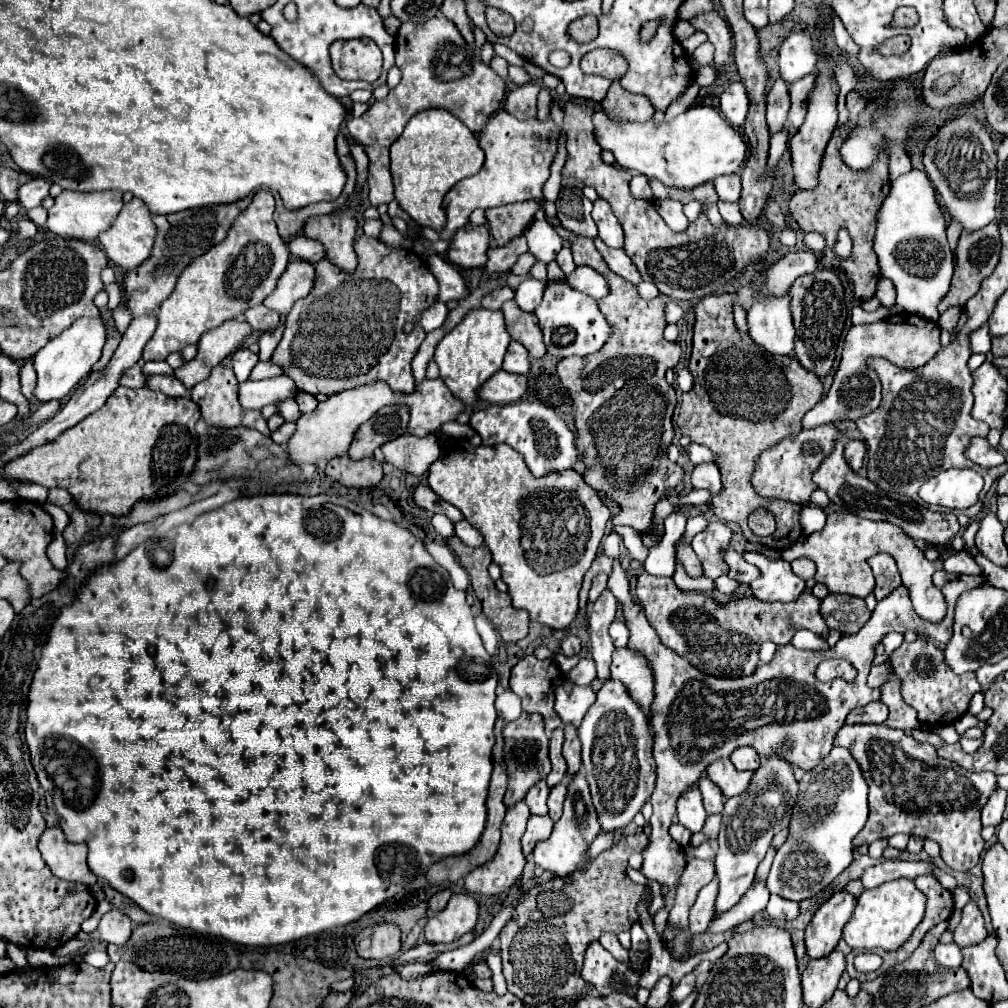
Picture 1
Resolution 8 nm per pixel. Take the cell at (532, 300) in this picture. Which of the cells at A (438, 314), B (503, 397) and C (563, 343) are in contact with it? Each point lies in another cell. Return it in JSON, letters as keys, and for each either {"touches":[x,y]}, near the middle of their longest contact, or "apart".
{"A":"apart","B":"apart","C":{"touches":[541,297]}}

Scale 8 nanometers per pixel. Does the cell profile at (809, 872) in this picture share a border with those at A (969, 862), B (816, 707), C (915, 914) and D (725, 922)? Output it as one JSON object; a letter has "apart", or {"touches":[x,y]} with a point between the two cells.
{"A":{"touches":[866,784]},"B":{"touches":[820,759]},"C":"apart","D":{"touches":[767,888]}}

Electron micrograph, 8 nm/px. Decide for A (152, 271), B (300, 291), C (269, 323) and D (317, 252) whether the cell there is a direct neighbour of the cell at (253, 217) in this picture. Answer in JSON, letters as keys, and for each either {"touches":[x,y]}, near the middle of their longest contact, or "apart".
{"A":{"touches":[205,252]},"B":{"touches":[278,279]},"C":{"touches":[250,307]},"D":{"touches":[288,249]}}

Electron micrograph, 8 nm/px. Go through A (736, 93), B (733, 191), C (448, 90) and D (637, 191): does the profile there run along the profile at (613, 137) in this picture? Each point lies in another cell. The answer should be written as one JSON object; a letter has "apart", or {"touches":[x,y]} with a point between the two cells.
{"A":{"touches":[727,120]},"B":{"touches":[725,174]},"C":"apart","D":{"touches":[640,174]}}

